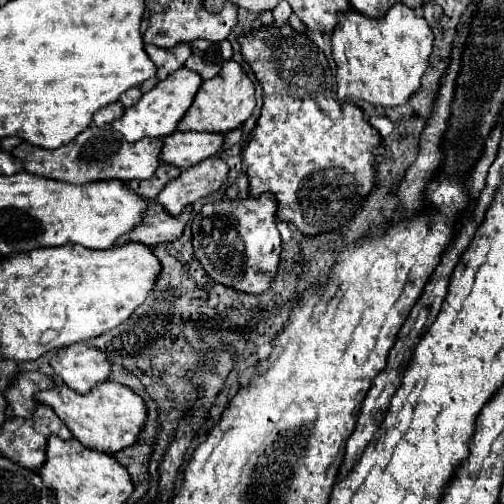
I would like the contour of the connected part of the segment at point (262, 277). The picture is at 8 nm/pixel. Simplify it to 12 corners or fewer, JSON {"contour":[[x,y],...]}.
{"contour":[[272,193],[192,219],[206,273],[260,295],[280,263]]}

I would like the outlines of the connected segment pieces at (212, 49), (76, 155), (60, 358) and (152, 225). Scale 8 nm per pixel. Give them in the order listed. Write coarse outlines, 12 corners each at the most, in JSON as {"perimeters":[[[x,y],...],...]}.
{"perimeters":[[[194,41],[184,67],[202,79],[224,63],[218,43]],[[90,125],[70,145],[12,155],[24,171],[86,185],[150,179],[162,139]],[[84,343],[58,349],[54,373],[78,393],[106,381],[106,355]],[[150,201],[142,221],[118,243],[146,247],[176,241],[184,223]]]}

